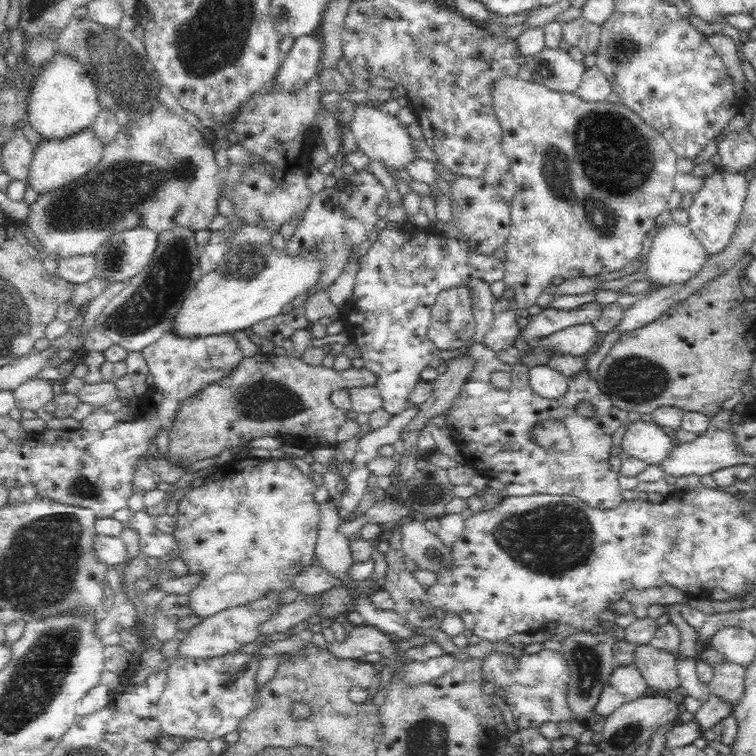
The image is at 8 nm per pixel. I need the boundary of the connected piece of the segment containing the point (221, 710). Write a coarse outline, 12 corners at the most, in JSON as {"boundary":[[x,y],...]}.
{"boundary":[[180,657],[166,667],[161,733],[237,730],[262,657]]}

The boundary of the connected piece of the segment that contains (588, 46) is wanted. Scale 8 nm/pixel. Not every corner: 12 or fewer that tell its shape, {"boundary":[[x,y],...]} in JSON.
{"boundary":[[583,16],[561,22],[562,39],[594,53],[601,25]]}

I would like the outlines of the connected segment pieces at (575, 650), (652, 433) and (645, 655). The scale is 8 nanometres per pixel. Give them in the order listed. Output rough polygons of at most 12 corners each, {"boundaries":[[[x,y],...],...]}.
{"boundaries":[[[621,627],[567,633],[566,705],[579,723],[595,717],[615,670]],[[628,422],[625,454],[658,465],[673,441],[659,425]],[[647,643],[633,665],[651,693],[681,686],[676,654]]]}

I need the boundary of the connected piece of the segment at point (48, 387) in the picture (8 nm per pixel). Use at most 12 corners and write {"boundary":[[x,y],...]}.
{"boundary":[[31,378],[13,390],[15,407],[38,411],[57,382]]}

